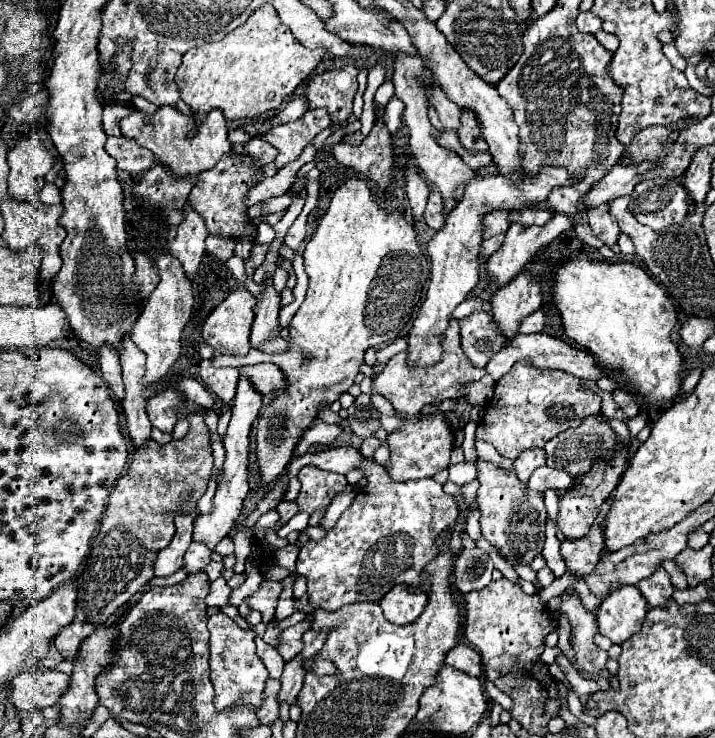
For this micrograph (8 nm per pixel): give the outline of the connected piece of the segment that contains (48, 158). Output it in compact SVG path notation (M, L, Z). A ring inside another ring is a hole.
M23 135L17 145L7 153L9 163L9 197L33 201L45 185L45 173L53 167L55 159L37 135Z

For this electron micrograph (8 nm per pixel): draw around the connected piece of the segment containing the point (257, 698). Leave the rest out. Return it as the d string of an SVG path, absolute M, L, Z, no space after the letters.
M215 613L209 617L209 623L207 623L207 629L211 633L209 637L209 667L211 667L211 683L215 687L215 711L227 711L227 709L235 709L235 705L243 705L247 709L253 709L257 711L265 699L263 691L265 691L265 683L269 679L269 671L265 669L263 661L257 657L255 653L255 643L253 639L256 636L262 636L265 632L267 624L259 623L254 626L253 630L241 629L231 617L223 615L223 613Z

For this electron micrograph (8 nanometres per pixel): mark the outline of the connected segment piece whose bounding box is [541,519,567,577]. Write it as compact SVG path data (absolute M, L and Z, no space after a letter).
M547 519L547 527L545 527L545 549L543 549L543 557L545 557L545 561L547 561L547 567L555 573L555 577L561 577L565 571L567 571L567 567L565 567L565 561L563 561L563 557L561 557L561 553L559 553L559 547L561 547L561 543L559 543L559 539L557 539L557 527L555 527L555 523L553 523L553 519Z

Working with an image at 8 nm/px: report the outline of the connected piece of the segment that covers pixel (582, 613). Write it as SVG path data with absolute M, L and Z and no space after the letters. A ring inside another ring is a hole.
M561 595L561 599L563 603L559 611L565 613L573 625L573 649L575 649L577 663L587 673L597 675L597 671L603 669L607 663L607 651L601 651L593 643L593 635L597 631L595 617L589 611L585 611L579 595Z

